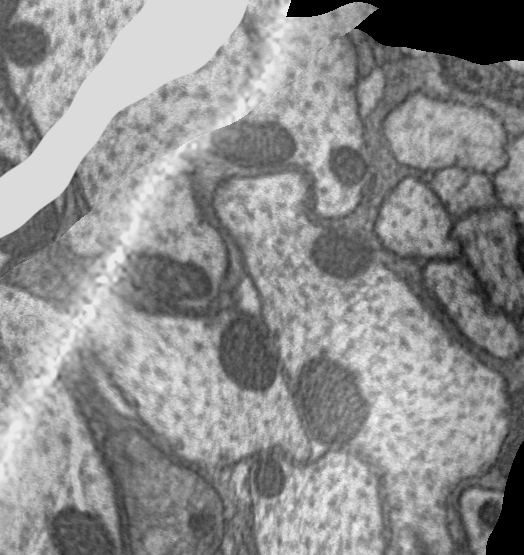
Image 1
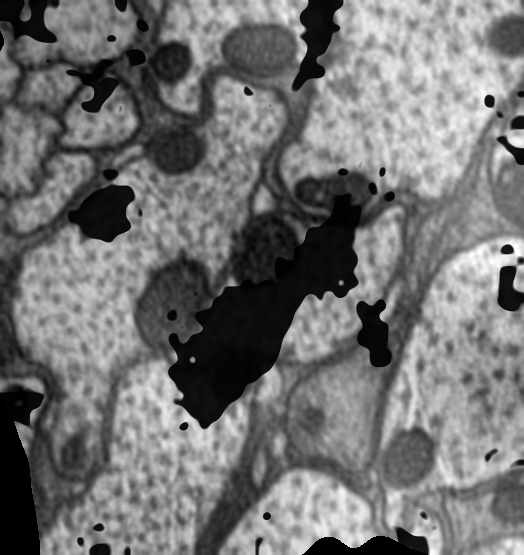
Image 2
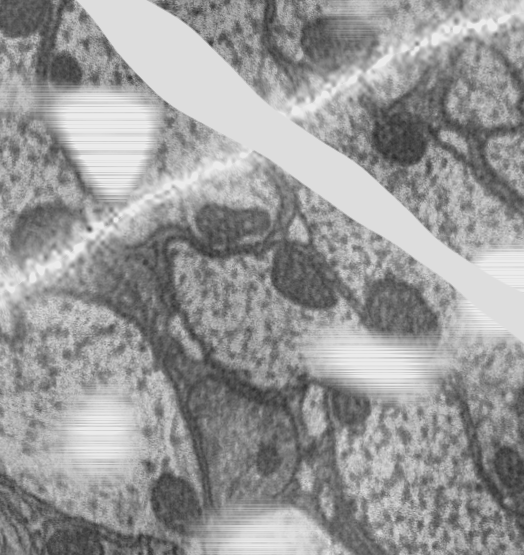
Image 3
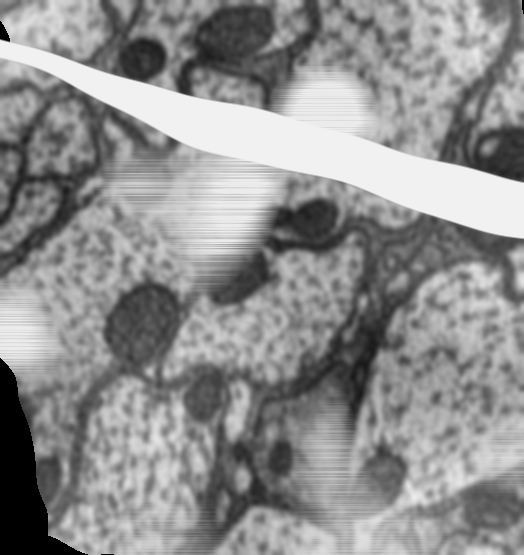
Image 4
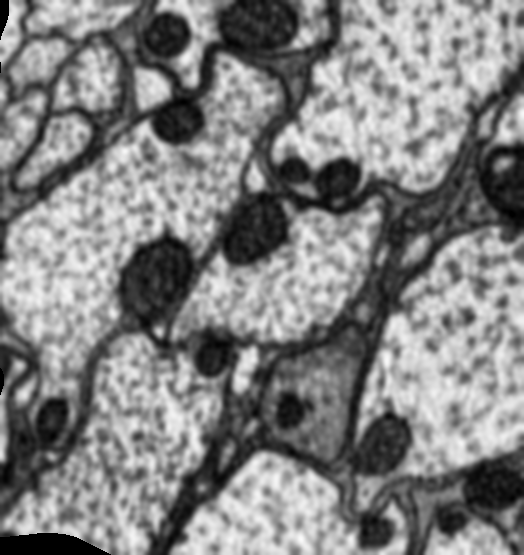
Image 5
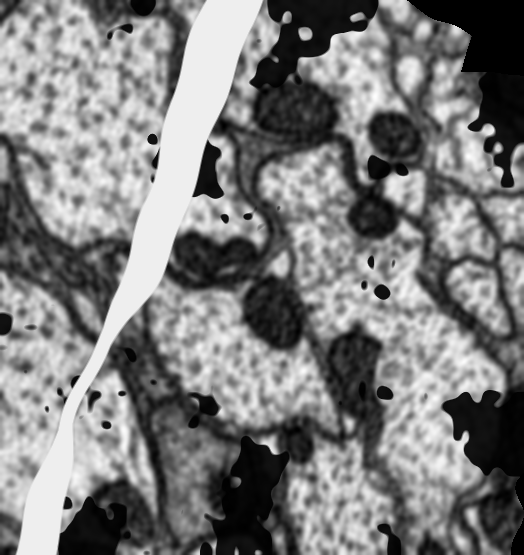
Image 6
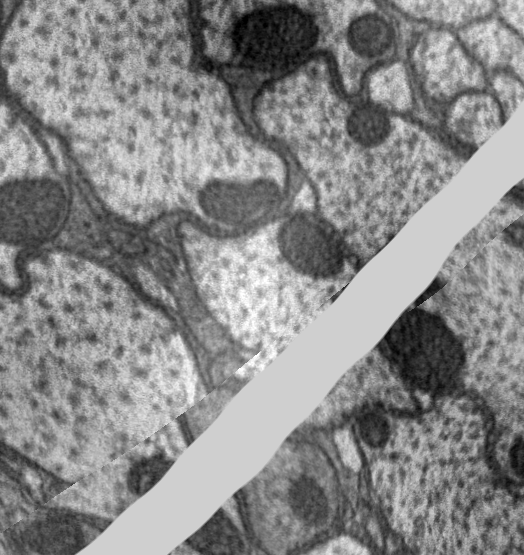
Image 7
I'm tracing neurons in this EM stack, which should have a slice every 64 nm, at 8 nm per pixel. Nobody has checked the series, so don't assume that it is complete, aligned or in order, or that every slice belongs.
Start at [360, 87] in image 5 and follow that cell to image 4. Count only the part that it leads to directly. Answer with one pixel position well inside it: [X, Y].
[402, 36]

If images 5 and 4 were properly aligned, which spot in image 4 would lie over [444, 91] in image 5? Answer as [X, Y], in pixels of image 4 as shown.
[429, 79]

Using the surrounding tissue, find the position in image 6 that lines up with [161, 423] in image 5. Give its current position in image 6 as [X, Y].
[338, 511]

